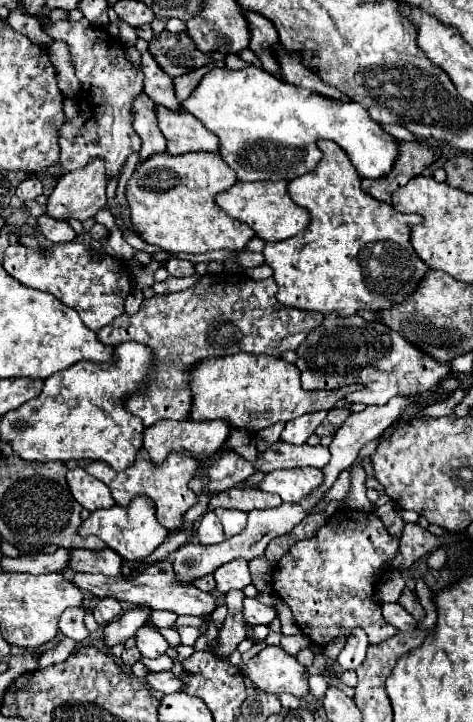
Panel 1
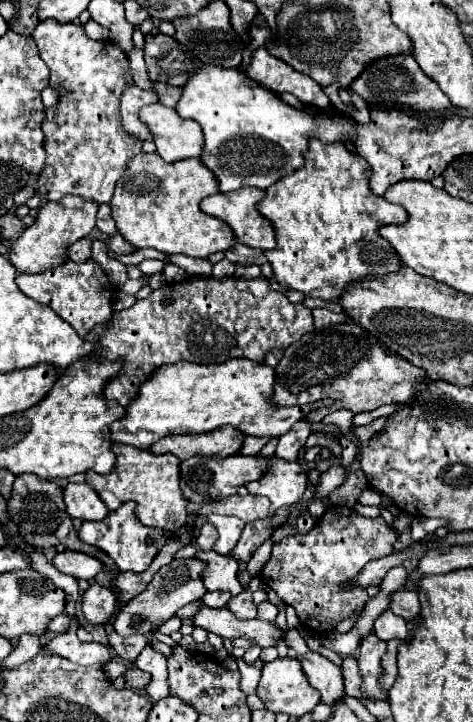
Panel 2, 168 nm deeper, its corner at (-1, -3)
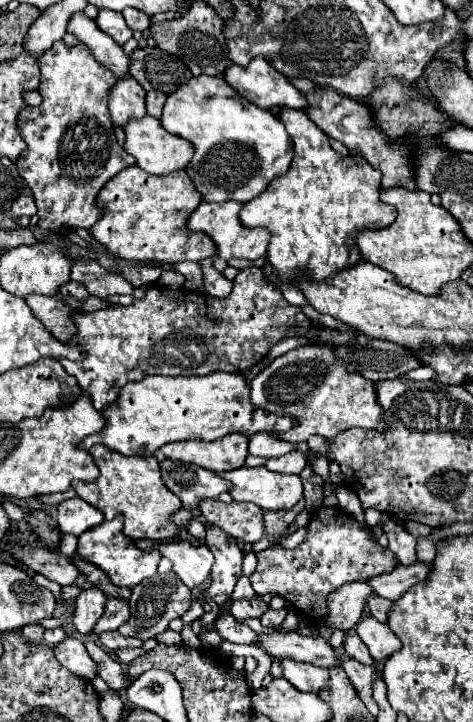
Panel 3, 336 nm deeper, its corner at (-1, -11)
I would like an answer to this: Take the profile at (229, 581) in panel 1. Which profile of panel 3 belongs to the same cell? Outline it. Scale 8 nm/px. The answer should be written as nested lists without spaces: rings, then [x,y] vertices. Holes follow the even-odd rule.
[[[189,540],[161,542],[157,550],[173,562],[173,572],[177,572],[177,576],[189,588],[201,586],[211,576],[215,558],[205,544],[195,546]]]

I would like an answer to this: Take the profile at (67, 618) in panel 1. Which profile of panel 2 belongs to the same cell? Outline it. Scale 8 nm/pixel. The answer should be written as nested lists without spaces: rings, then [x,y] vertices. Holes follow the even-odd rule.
[[[65,614],[53,618],[53,620],[49,622],[49,626],[47,626],[47,630],[49,630],[49,632],[55,632],[55,634],[67,632],[67,628],[69,628],[69,616],[65,616]]]

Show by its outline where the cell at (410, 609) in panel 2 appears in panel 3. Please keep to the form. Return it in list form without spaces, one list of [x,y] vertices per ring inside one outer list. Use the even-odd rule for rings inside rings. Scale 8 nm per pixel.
[[[373,594],[373,596],[369,596],[369,604],[367,604],[367,606],[369,606],[371,614],[373,614],[377,620],[387,622],[387,614],[389,614],[393,602],[391,602],[391,600],[385,600],[385,598],[377,596],[377,594]]]

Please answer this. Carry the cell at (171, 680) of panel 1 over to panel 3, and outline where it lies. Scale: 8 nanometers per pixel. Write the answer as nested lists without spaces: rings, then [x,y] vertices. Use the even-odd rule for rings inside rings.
[[[87,642],[85,646],[87,646],[87,652],[93,656],[93,660],[95,660],[97,666],[99,666],[97,674],[109,684],[109,688],[115,690],[115,692],[125,690],[127,684],[129,684],[129,680],[127,680],[127,676],[125,676],[125,672],[123,672],[123,666],[121,666],[117,660],[113,660],[113,658],[111,658],[101,646],[97,646],[95,642]]]

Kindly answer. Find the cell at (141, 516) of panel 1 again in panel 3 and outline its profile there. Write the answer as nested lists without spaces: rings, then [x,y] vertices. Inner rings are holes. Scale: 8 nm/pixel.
[[[115,516],[111,522],[103,522],[95,528],[89,528],[87,532],[83,532],[79,536],[79,544],[77,544],[77,554],[85,560],[89,560],[91,564],[99,566],[101,570],[107,572],[107,576],[113,580],[113,584],[117,586],[127,586],[127,588],[133,588],[137,586],[141,580],[153,576],[157,572],[157,564],[161,560],[161,554],[157,550],[153,552],[145,552],[141,550],[133,540],[129,540],[125,534],[123,534],[123,518],[121,516]]]

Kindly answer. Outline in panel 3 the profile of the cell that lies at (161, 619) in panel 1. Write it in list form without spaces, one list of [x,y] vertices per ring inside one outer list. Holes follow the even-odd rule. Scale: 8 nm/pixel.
[[[205,524],[207,532],[207,548],[215,556],[215,566],[213,566],[213,582],[211,586],[199,596],[199,601],[211,598],[215,604],[223,606],[231,598],[231,592],[235,587],[235,582],[241,578],[241,560],[243,552],[239,550],[237,542],[229,536],[225,536],[219,528],[213,528]]]

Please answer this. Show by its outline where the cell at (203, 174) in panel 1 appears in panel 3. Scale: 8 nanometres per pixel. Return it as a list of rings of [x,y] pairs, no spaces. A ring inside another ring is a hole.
[[[129,166],[101,188],[97,204],[103,208],[103,218],[89,232],[119,258],[121,254],[129,254],[129,260],[200,263],[217,254],[213,240],[205,232],[191,232],[187,228],[191,212],[201,204],[201,194],[193,188],[185,170],[153,176],[137,166]]]

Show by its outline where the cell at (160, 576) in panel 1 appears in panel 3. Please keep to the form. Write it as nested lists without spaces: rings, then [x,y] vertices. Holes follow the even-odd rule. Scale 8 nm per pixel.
[[[271,630],[267,634],[257,634],[257,646],[265,650],[269,656],[279,660],[291,658],[291,660],[309,662],[323,668],[331,668],[339,664],[335,650],[323,638],[301,636],[297,632],[283,634],[283,632]]]

